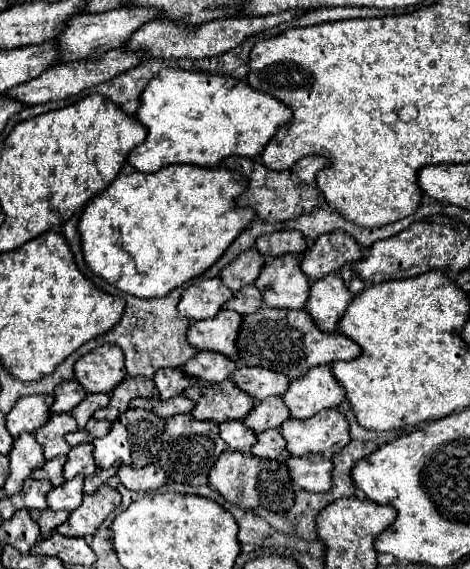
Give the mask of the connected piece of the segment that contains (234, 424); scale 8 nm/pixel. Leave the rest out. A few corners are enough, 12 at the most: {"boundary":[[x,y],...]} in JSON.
{"boundary":[[241,420],[219,424],[219,434],[231,450],[249,452],[257,434]]}

